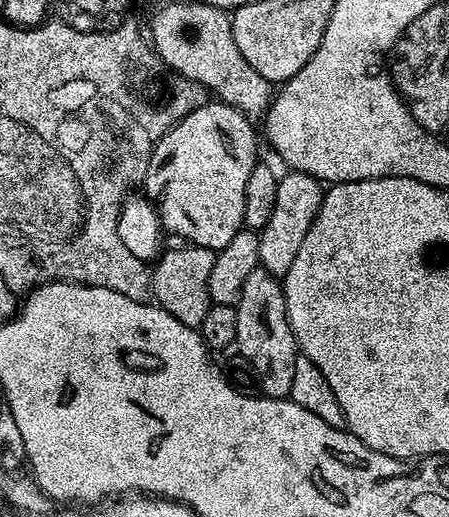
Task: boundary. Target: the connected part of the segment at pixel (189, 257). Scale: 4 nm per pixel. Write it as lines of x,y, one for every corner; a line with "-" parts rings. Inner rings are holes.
176,244
173,250
165,249
155,259
150,270
150,294
155,305
161,306
174,320
199,328
206,320
206,312
214,305
210,296
210,272
214,269
216,251
191,244

